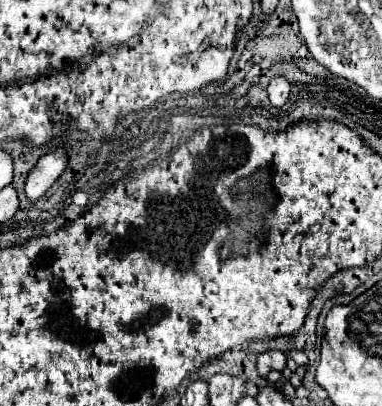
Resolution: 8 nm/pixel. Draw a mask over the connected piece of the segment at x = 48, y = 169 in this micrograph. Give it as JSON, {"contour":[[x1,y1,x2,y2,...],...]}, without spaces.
{"contour":[[61,149,45,153,39,163,29,171,29,177,25,181,25,195,29,201,37,201,43,197,51,185,59,179,59,175,65,171,67,159]]}

